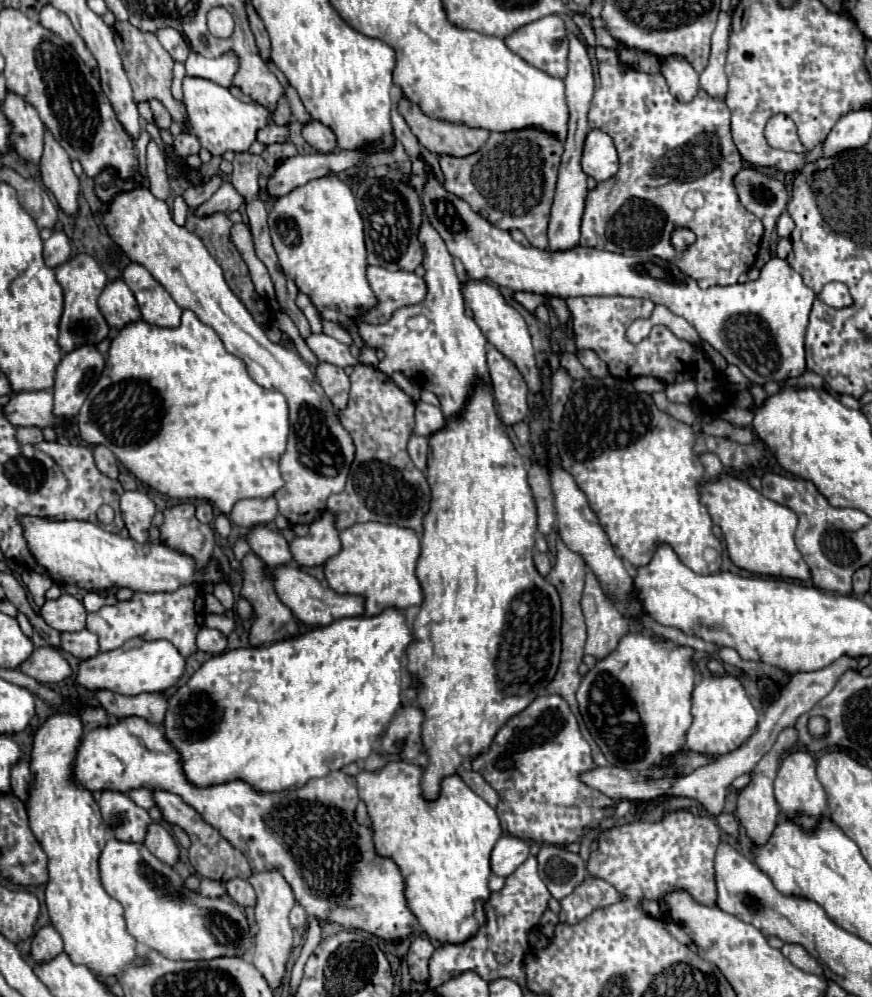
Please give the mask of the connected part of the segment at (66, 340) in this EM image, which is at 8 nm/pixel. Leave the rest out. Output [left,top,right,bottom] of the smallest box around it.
[56,253,110,355]

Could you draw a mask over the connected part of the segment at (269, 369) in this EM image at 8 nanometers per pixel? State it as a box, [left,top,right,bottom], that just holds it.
[104,187,356,525]

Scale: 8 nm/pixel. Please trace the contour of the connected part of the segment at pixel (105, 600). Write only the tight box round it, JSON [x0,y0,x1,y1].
[82,593,116,611]

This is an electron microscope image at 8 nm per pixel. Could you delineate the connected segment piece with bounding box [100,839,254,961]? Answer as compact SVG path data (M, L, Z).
M110 839L100 855L100 877L106 893L122 903L128 933L138 943L156 949L166 959L210 961L216 957L240 957L252 947L254 937L250 933L250 925L242 907L238 907L228 895L212 899L188 889L178 871L156 859L142 843L124 843L118 839Z

